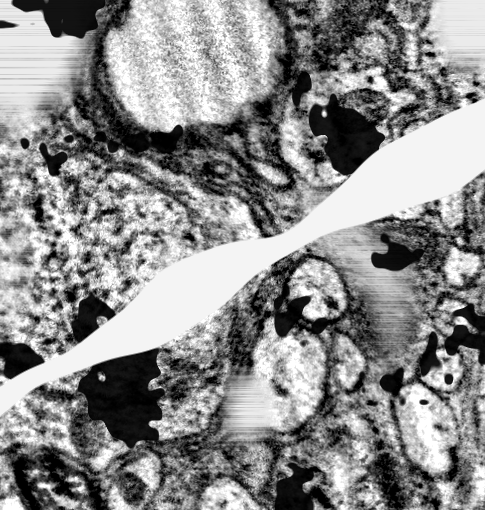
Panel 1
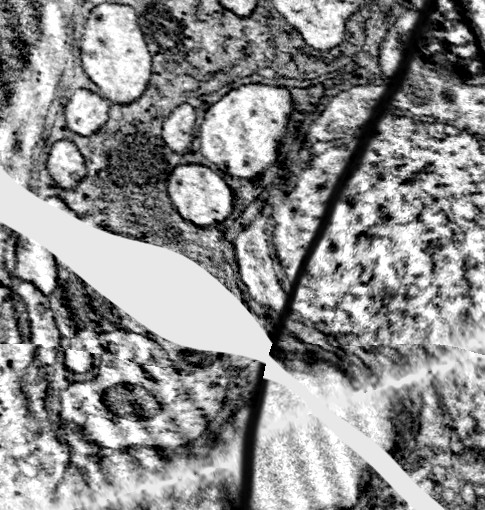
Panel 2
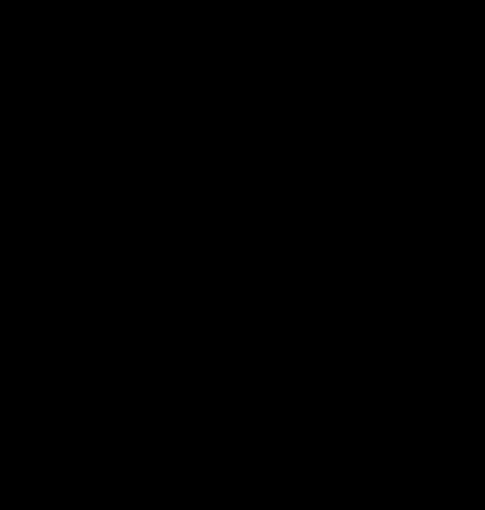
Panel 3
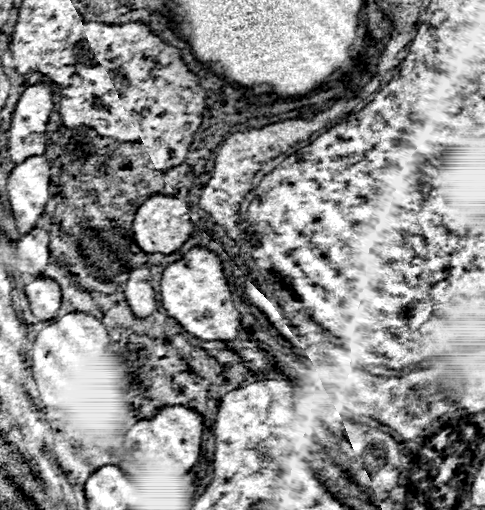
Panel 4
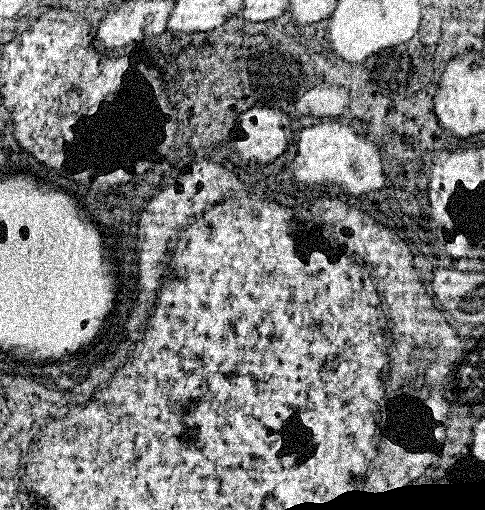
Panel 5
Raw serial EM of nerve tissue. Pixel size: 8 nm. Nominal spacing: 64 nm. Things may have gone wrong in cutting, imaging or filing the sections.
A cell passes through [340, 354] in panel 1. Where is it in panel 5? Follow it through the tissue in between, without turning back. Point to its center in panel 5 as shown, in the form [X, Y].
[321, 99]

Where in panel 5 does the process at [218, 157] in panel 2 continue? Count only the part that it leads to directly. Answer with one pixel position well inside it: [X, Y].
[331, 153]

